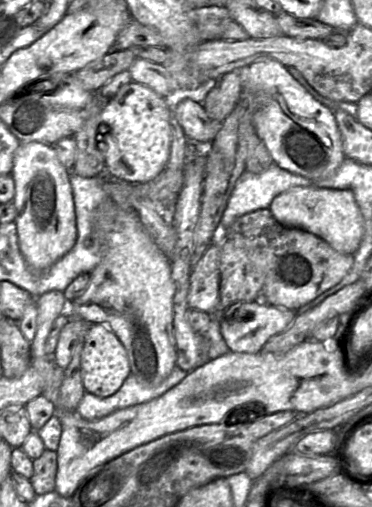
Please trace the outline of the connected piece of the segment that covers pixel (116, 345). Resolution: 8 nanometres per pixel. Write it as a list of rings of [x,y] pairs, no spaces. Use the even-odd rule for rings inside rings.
[[[90,324],[81,354],[81,377],[85,391],[97,397],[109,397],[120,389],[130,374],[128,354],[117,335],[105,325]]]

